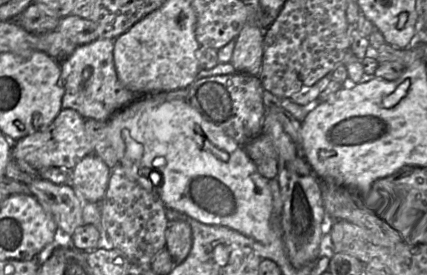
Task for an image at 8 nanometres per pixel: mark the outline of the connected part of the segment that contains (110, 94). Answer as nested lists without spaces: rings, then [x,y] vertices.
[[[97,39],[95,41],[79,45],[76,47],[76,49],[69,57],[67,57],[65,60],[63,60],[60,63],[61,75],[62,75],[62,79],[65,87],[65,93],[62,98],[62,105],[61,105],[62,109],[74,109],[77,112],[79,112],[85,119],[94,119],[97,121],[108,121],[113,115],[115,115],[118,111],[120,111],[127,105],[133,103],[134,101],[142,98],[145,95],[151,95],[151,94],[142,94],[142,93],[133,92],[128,88],[126,88],[119,80],[116,67],[115,67],[115,62],[114,62],[114,43],[115,43],[115,40],[113,39]]]

